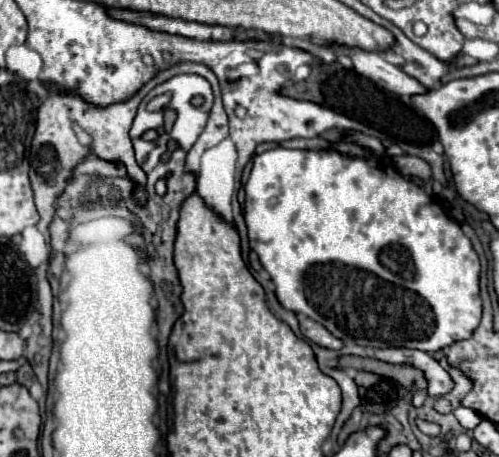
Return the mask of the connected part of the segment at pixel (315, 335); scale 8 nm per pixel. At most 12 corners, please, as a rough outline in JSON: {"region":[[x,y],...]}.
{"region":[[300,318],[300,332],[318,346],[340,350],[338,340],[322,324]]}

